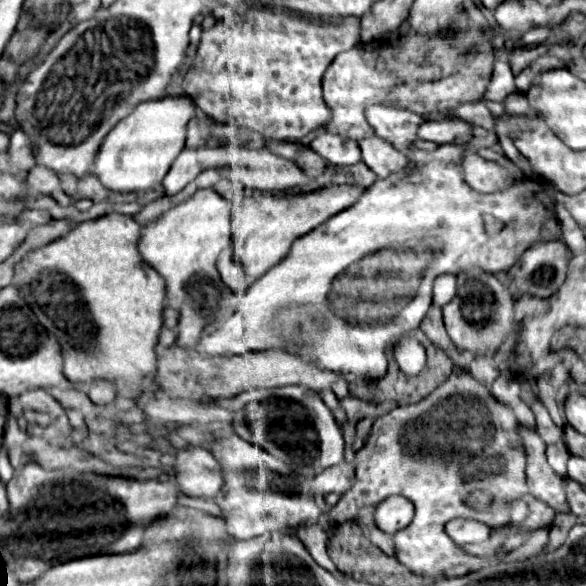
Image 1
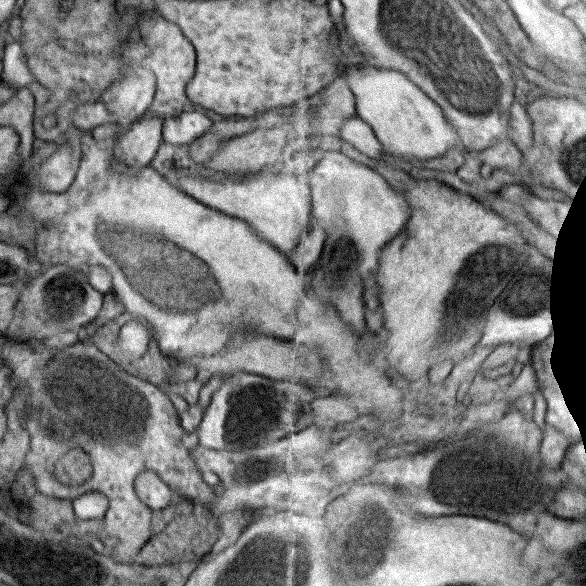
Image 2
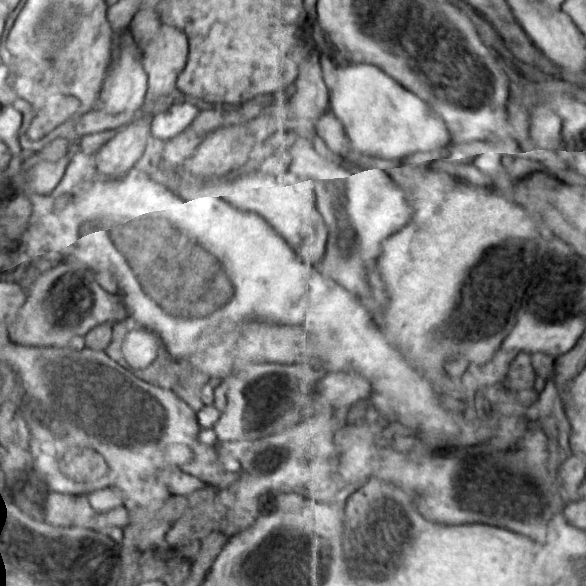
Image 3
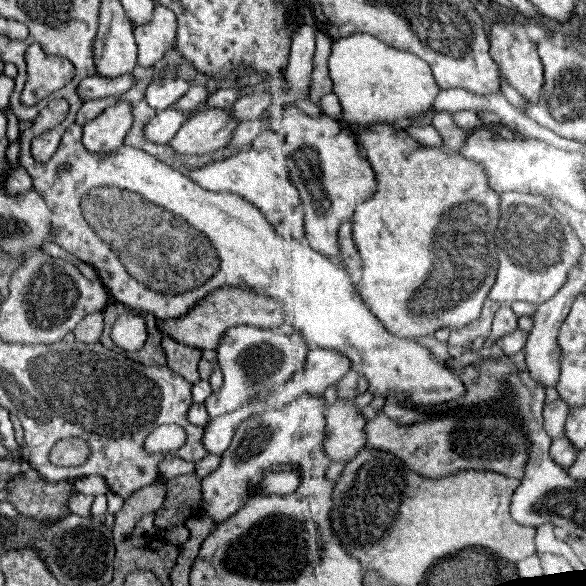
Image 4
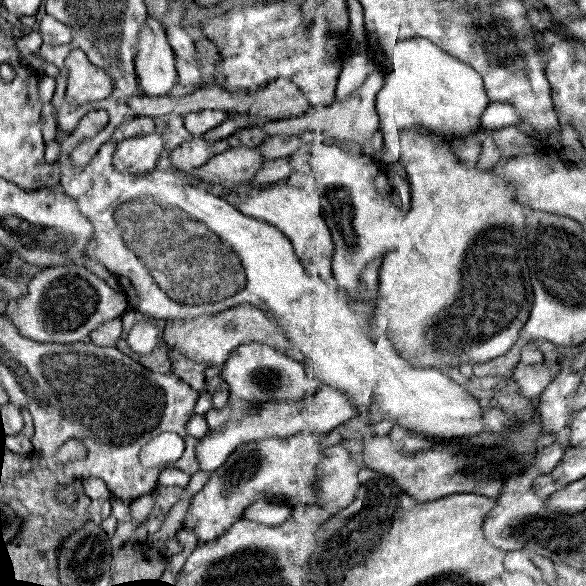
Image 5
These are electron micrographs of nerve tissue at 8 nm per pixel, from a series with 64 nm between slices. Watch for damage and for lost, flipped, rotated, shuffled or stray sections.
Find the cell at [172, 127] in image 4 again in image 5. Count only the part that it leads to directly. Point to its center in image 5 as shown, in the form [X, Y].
[195, 153]

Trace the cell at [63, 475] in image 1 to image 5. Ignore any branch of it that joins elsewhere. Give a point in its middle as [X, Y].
[432, 476]

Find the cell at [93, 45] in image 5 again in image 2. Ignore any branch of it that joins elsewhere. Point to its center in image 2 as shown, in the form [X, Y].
[73, 1]

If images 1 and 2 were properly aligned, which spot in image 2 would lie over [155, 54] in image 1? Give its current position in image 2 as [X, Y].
[378, 23]

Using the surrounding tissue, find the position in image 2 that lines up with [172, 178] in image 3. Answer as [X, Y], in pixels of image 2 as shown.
[184, 181]

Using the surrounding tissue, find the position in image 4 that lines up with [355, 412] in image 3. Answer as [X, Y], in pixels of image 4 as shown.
[348, 383]

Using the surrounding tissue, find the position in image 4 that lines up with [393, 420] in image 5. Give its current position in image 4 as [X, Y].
[382, 399]

